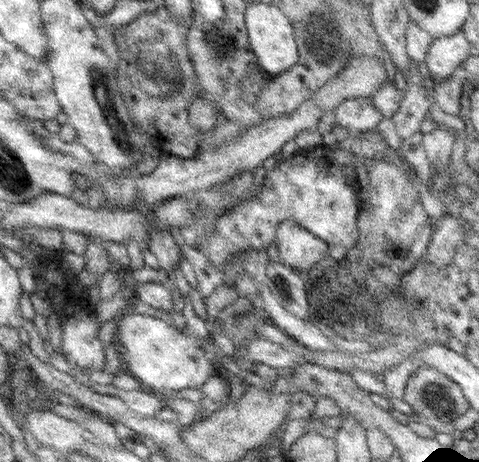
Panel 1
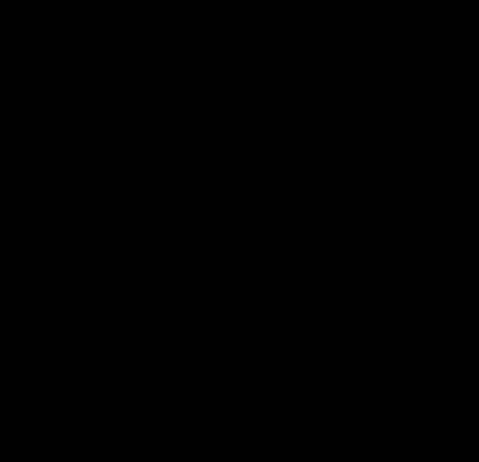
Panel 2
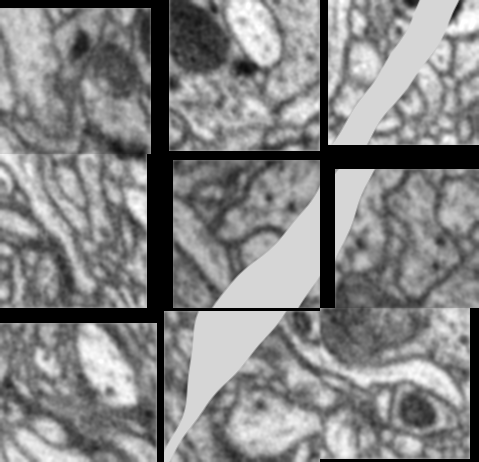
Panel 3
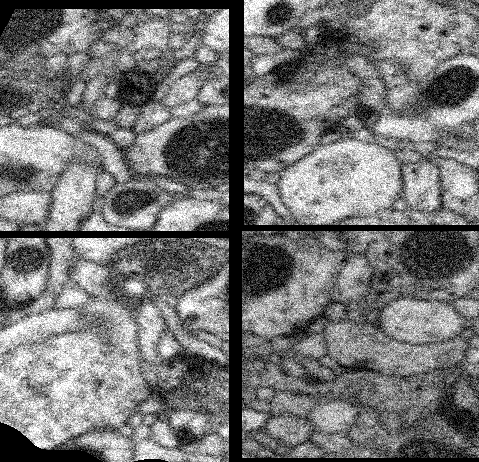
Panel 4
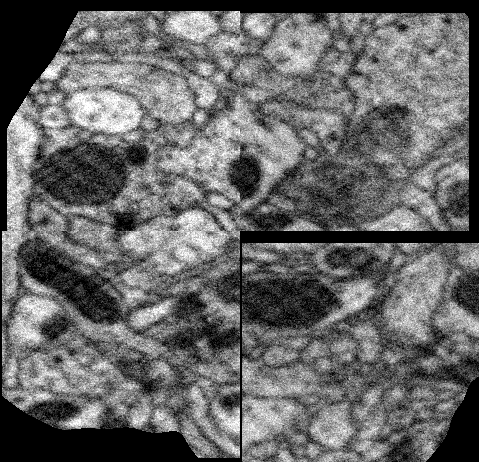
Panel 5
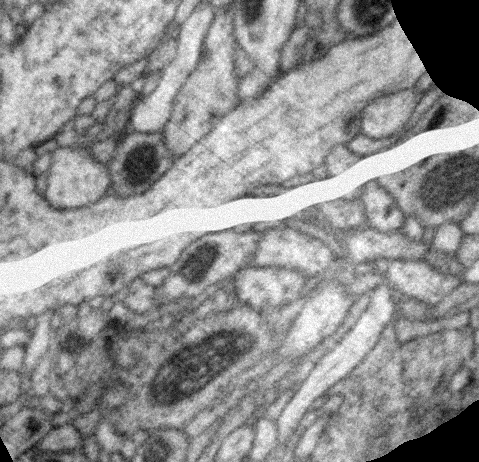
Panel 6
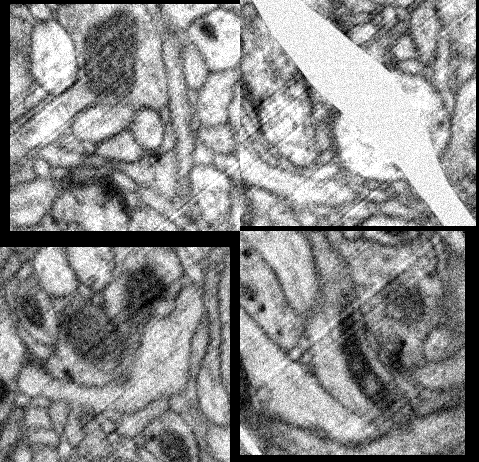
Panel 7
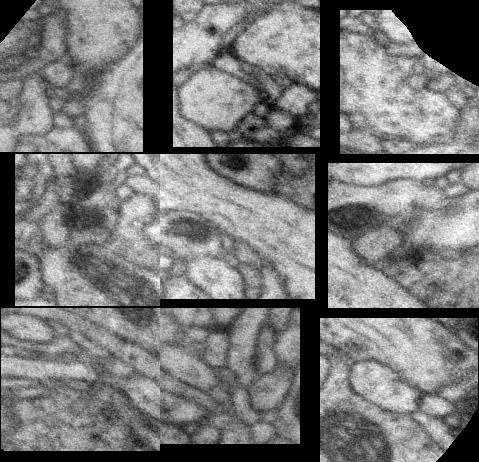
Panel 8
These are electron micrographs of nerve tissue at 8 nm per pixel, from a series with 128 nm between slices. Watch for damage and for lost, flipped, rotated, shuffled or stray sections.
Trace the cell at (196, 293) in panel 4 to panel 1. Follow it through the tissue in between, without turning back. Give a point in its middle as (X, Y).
(318, 188)

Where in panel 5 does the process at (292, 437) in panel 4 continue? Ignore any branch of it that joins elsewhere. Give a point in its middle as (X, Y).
(239, 17)

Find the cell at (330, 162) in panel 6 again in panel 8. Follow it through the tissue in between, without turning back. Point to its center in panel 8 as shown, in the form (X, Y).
(291, 342)

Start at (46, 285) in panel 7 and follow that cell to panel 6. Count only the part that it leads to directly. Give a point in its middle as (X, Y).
(286, 247)

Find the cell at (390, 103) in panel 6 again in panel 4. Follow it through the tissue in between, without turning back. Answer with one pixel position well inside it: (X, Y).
(411, 319)

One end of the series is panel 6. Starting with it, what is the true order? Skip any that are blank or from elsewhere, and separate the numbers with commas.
6, 8, 7, 1, 3, 5, 4

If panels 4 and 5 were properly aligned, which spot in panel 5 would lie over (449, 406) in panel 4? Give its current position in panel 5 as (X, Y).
(80, 20)

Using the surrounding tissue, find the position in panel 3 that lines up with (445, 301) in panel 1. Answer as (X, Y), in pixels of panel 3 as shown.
(435, 315)

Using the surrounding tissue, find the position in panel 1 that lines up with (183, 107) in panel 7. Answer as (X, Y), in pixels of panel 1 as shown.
(403, 71)

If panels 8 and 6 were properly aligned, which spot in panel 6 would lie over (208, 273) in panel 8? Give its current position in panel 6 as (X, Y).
(248, 257)

